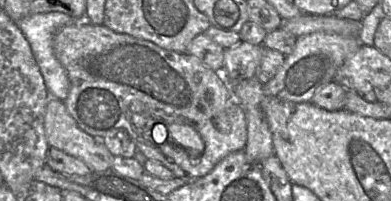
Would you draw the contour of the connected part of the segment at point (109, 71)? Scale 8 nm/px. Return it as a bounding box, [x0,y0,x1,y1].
[53,21,247,181]

